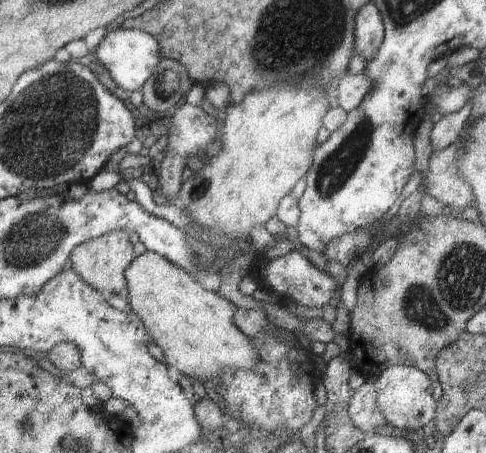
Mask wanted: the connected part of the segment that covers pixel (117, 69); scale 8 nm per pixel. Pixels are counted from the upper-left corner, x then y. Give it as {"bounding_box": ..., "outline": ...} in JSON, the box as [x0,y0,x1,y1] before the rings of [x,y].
{"bounding_box":[96,27,162,91],"outline":[[[123,27],[106,33],[96,48],[96,55],[101,64],[108,68],[116,84],[129,91],[142,91],[147,82],[155,75],[162,53],[160,41],[152,33],[133,28]]]}

